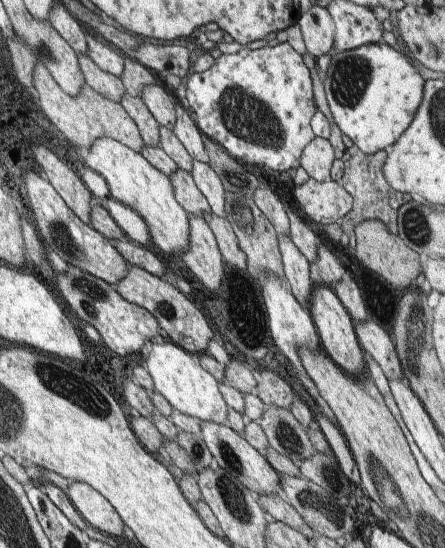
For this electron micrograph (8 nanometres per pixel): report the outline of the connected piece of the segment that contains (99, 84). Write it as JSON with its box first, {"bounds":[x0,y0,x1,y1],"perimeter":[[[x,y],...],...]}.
{"bounds":[77,54,126,103],"perimeter":[[[77,54],[77,57],[88,86],[104,98],[120,103],[126,94],[126,87],[122,84],[121,78],[100,70],[88,54]]]}

